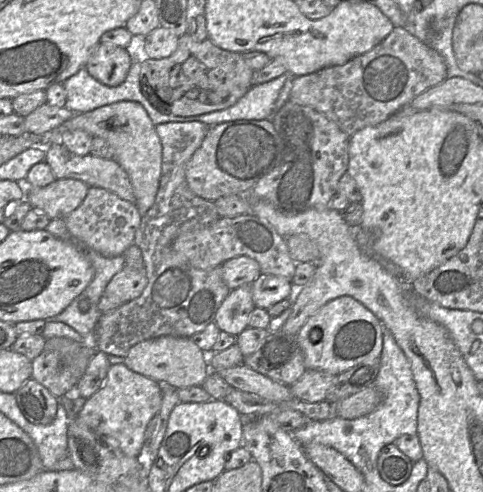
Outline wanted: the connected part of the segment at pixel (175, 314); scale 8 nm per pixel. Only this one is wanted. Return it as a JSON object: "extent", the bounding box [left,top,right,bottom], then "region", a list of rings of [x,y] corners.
{"extent":[95,121,231,357],"region":[[[199,121],[168,122],[156,125],[156,133],[162,145],[159,188],[153,205],[142,215],[134,238],[134,245],[138,246],[142,253],[148,282],[139,297],[101,315],[95,327],[95,342],[96,348],[107,355],[126,357],[134,345],[160,336],[191,337],[202,331],[209,323],[214,322],[218,308],[231,291],[222,279],[221,266],[206,270],[197,269],[172,249],[173,241],[181,232],[204,228],[220,218],[214,202],[193,193],[186,180],[186,165],[201,146],[208,130],[209,126]]]}

